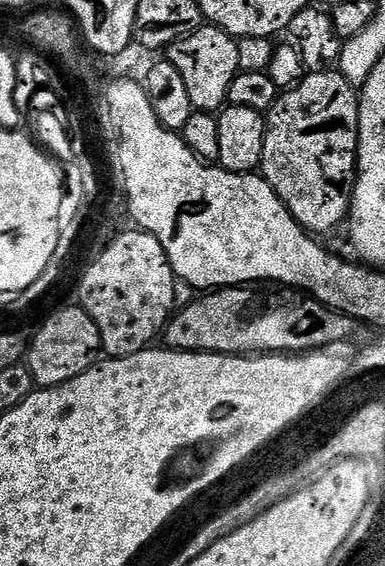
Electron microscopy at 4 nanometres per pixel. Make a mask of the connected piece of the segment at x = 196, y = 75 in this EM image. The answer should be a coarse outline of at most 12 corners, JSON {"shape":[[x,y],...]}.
{"shape":[[212,24],[167,47],[197,112],[228,103],[238,39]]}

